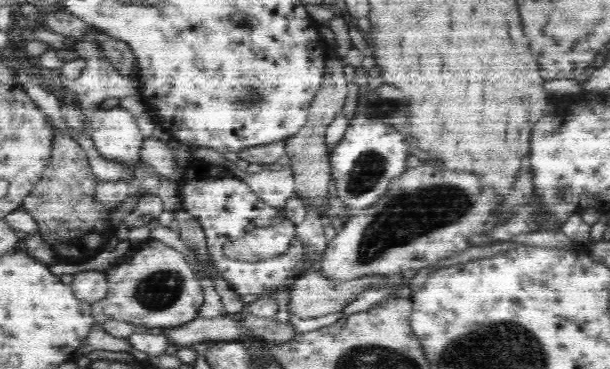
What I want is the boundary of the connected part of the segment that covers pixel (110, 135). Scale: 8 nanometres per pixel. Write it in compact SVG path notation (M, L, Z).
M115 106L110 109L98 109L92 114L92 119L89 119L91 125L91 137L95 144L97 154L104 158L106 162L114 162L122 166L128 174L132 174L134 178L139 177L141 166L140 149L144 138L138 127L138 122L131 111L120 106Z

